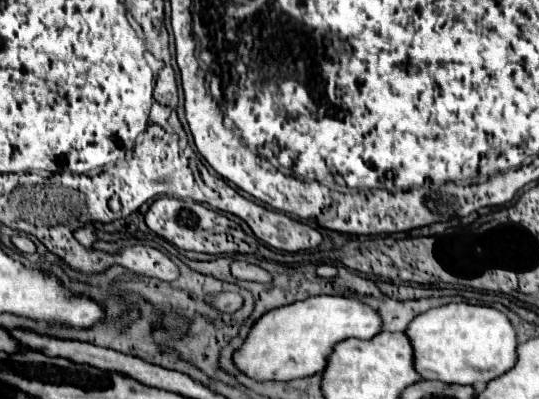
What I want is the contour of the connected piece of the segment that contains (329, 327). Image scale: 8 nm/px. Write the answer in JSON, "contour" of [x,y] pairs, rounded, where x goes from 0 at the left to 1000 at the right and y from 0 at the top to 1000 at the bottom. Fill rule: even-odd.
{"contour":[[[577,742],[488,787],[466,817],[447,872],[432,887],[432,907],[443,932],[481,957],[536,957],[599,932],[607,892],[625,857],[644,847],[681,852],[699,832],[707,832],[707,797],[685,767],[636,742]]]}

